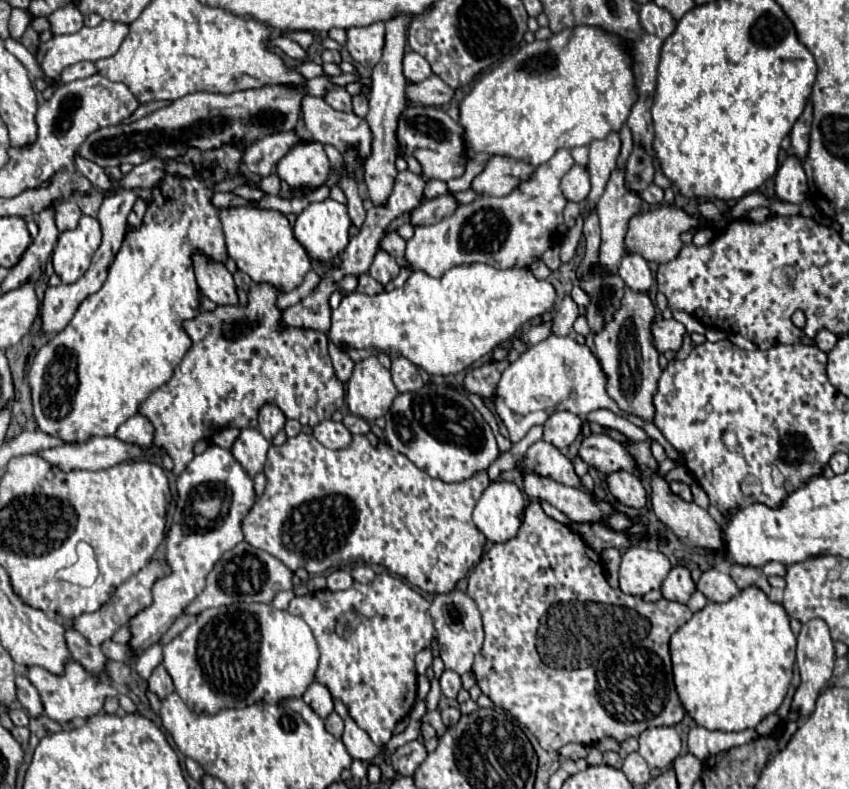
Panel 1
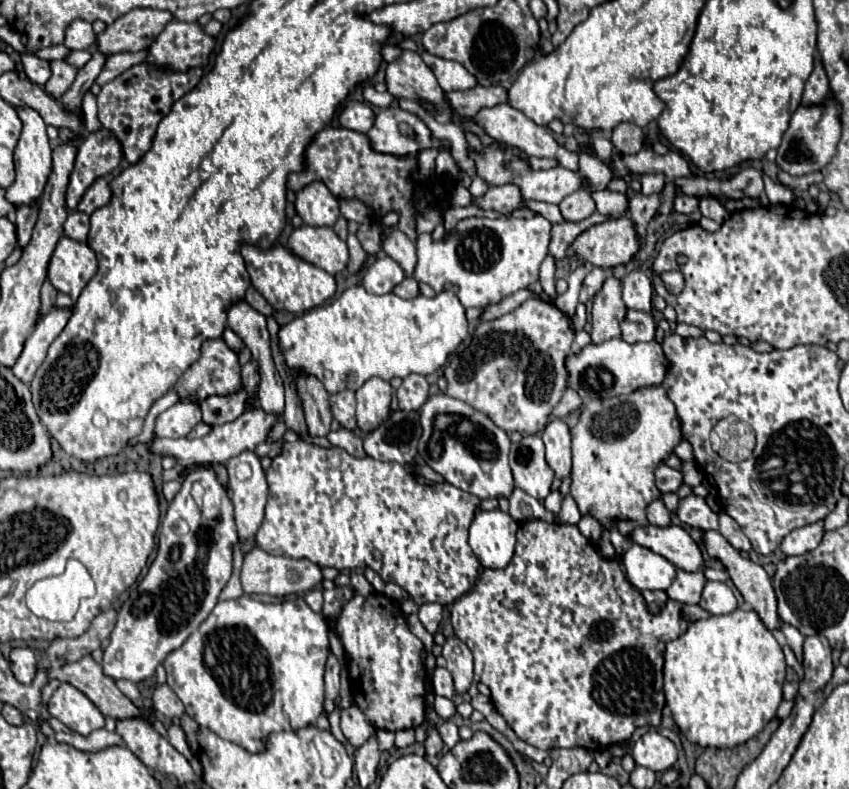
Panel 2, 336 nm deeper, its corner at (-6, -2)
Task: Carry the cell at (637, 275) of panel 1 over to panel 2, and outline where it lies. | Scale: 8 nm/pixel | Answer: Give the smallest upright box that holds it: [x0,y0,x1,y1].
[622,270,652,310]

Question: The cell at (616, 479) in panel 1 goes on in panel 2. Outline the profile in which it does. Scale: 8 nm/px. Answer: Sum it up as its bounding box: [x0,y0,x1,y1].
[646,500,670,526]

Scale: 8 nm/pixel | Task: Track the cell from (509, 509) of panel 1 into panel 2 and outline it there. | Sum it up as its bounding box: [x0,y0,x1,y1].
[470,508,516,568]

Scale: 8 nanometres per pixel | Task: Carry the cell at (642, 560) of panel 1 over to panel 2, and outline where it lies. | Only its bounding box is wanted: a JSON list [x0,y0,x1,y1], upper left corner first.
[622,544,676,590]

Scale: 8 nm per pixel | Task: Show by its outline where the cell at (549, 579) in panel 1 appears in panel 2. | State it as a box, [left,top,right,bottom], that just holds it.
[452,520,688,752]

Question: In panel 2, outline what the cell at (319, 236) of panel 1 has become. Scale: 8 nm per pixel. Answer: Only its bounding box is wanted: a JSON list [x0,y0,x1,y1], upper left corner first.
[288,226,348,276]

